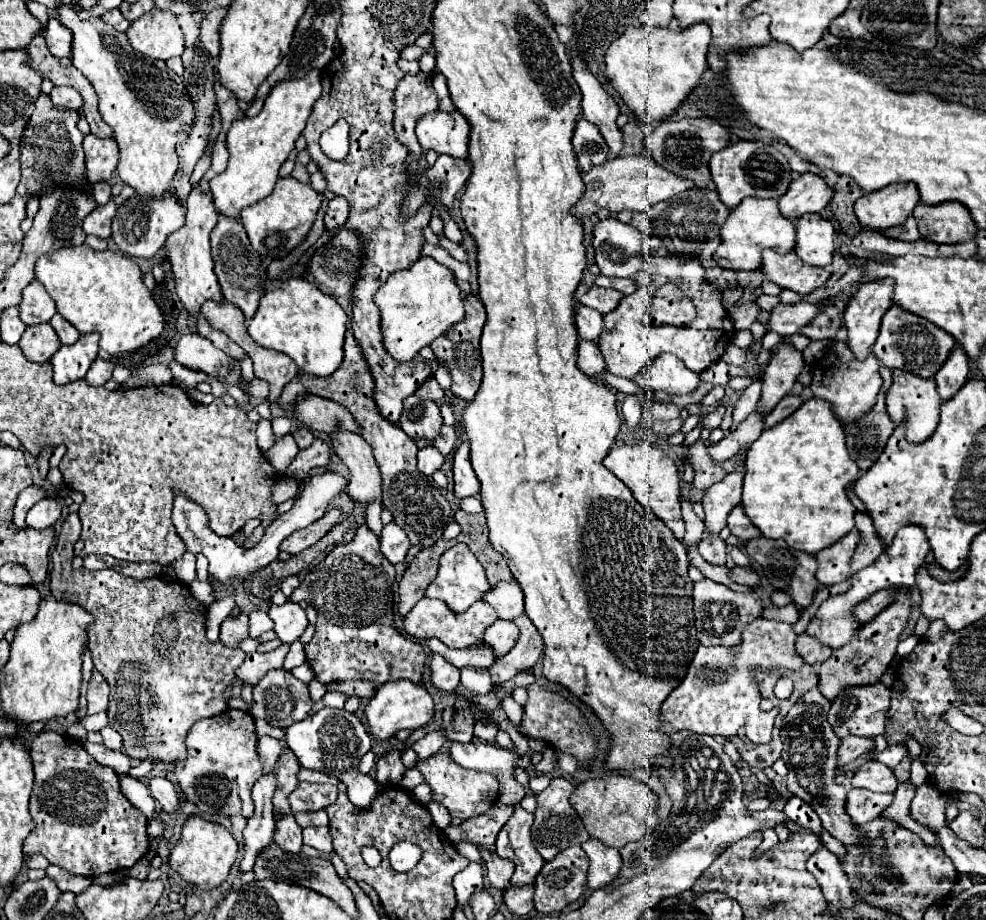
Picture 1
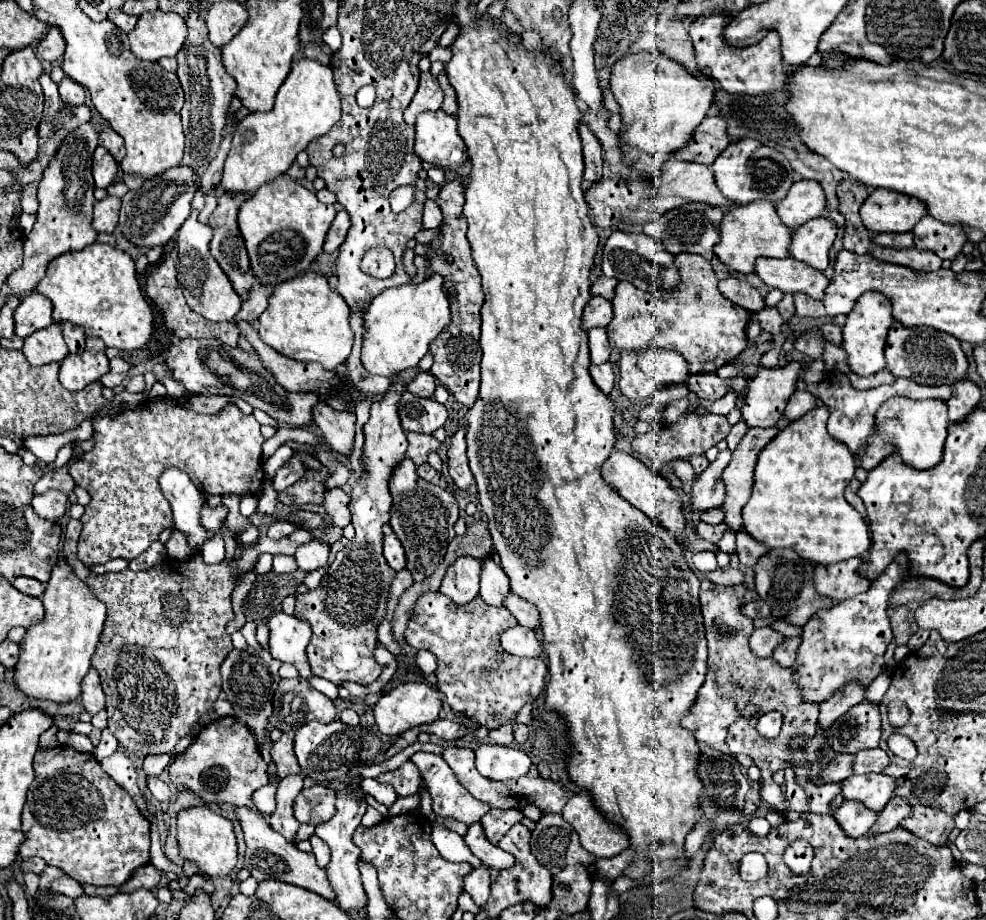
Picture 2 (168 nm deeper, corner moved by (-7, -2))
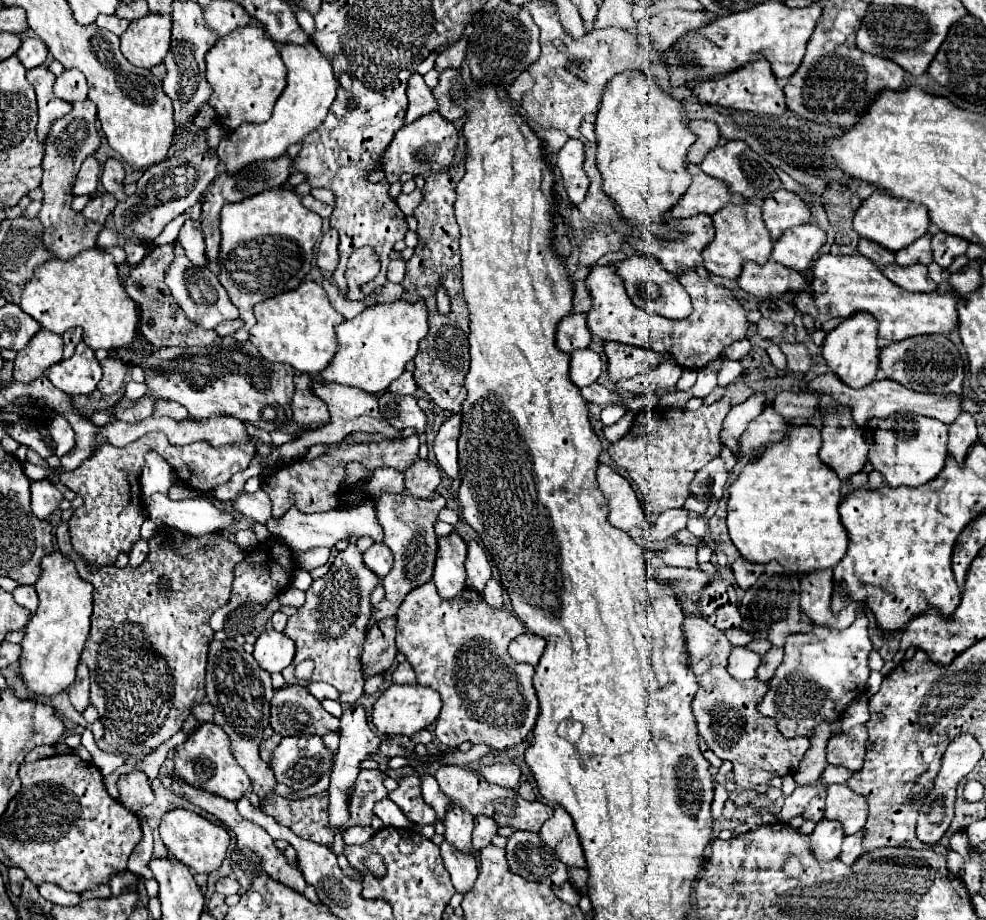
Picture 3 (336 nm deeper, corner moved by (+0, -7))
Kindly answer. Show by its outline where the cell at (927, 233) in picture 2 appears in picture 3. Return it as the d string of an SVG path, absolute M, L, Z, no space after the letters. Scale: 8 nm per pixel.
M931 232L921 236L917 242L901 248L895 254L897 266L913 266L913 264L931 264Z

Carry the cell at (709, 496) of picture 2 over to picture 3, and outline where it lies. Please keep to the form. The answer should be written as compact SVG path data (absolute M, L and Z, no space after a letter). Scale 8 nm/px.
M667 510L667 514L657 516L657 520L643 530L643 542L663 542L665 538L671 538L675 532L685 528L687 524L687 510Z

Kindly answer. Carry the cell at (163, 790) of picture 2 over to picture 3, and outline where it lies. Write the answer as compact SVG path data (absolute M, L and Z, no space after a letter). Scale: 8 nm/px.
M139 770L119 776L117 786L121 792L121 804L131 812L139 812L143 806L155 800L151 786L149 786L149 778Z

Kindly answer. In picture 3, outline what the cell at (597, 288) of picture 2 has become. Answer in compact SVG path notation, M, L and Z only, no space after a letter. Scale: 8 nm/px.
M583 280L573 282L573 308L571 308L571 312L585 314L589 310L589 306L591 306L591 296L589 296L585 282Z

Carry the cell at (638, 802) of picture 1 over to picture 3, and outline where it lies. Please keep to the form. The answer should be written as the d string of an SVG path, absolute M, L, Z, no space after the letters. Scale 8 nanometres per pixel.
M557 806L553 816L541 826L539 836L541 836L541 842L547 848L551 848L557 854L557 858L561 858L561 862L565 862L565 866L585 868L583 848L581 848L579 836L575 834L573 820L561 806Z

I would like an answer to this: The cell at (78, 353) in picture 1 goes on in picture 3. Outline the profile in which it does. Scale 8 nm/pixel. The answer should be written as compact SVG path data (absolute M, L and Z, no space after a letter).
M83 342L75 348L75 354L69 360L57 362L47 372L51 384L65 394L91 394L101 380L101 366L89 346Z

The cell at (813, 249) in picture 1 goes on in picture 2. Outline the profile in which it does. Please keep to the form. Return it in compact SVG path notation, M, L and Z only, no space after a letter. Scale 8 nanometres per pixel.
M816 217L794 231L790 243L790 255L818 271L824 271L830 263L830 247L836 239L838 225L828 217Z

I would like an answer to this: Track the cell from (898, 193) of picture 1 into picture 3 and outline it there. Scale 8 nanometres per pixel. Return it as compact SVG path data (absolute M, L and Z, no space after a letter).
M881 192L871 194L861 204L861 208L857 210L855 220L853 220L853 228L859 232L861 238L873 240L879 246L885 246L887 250L893 250L893 252L913 244L917 238L927 234L929 226L931 226L929 214L927 214L923 204L919 204L919 202L905 202L905 200L899 200L899 198L893 198L889 194L881 194Z

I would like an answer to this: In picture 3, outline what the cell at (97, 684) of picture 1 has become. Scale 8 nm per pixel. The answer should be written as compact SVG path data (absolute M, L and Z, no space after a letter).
M85 664L77 666L77 678L75 678L73 686L69 686L67 694L71 698L71 704L79 712L83 712L91 704L91 700L89 700L89 668Z

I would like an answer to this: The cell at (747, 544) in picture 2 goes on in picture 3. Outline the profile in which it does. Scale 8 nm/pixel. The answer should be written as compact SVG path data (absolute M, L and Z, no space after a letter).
M743 558L735 560L731 564L731 570L735 574L735 580L737 580L737 586L743 588L743 590L749 590L749 586L755 586L757 578L765 572L765 566L759 566L759 564L751 564Z

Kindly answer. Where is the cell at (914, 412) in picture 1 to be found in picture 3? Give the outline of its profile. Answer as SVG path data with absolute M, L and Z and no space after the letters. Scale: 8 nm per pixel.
M911 416L913 430L905 428L905 434L897 430L873 430L873 440L869 446L869 462L877 472L881 472L891 488L899 486L921 486L937 478L939 470L945 466L947 458L947 426L935 418Z

